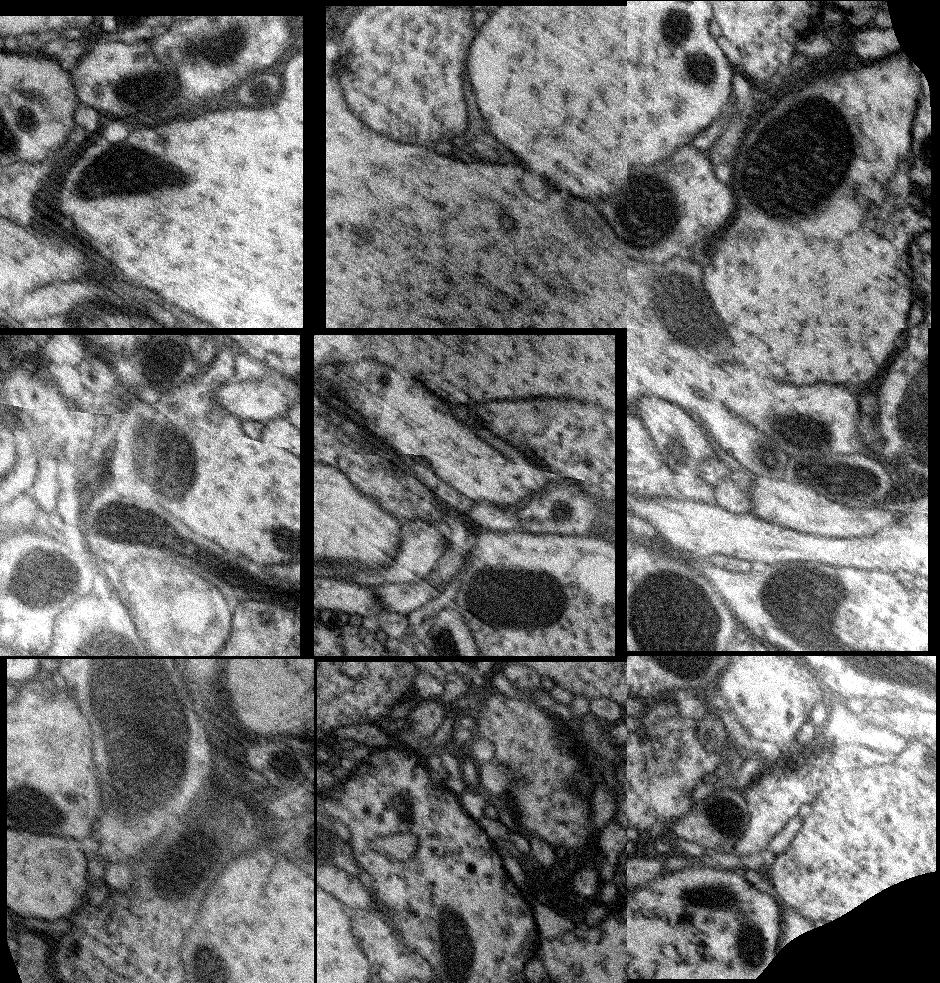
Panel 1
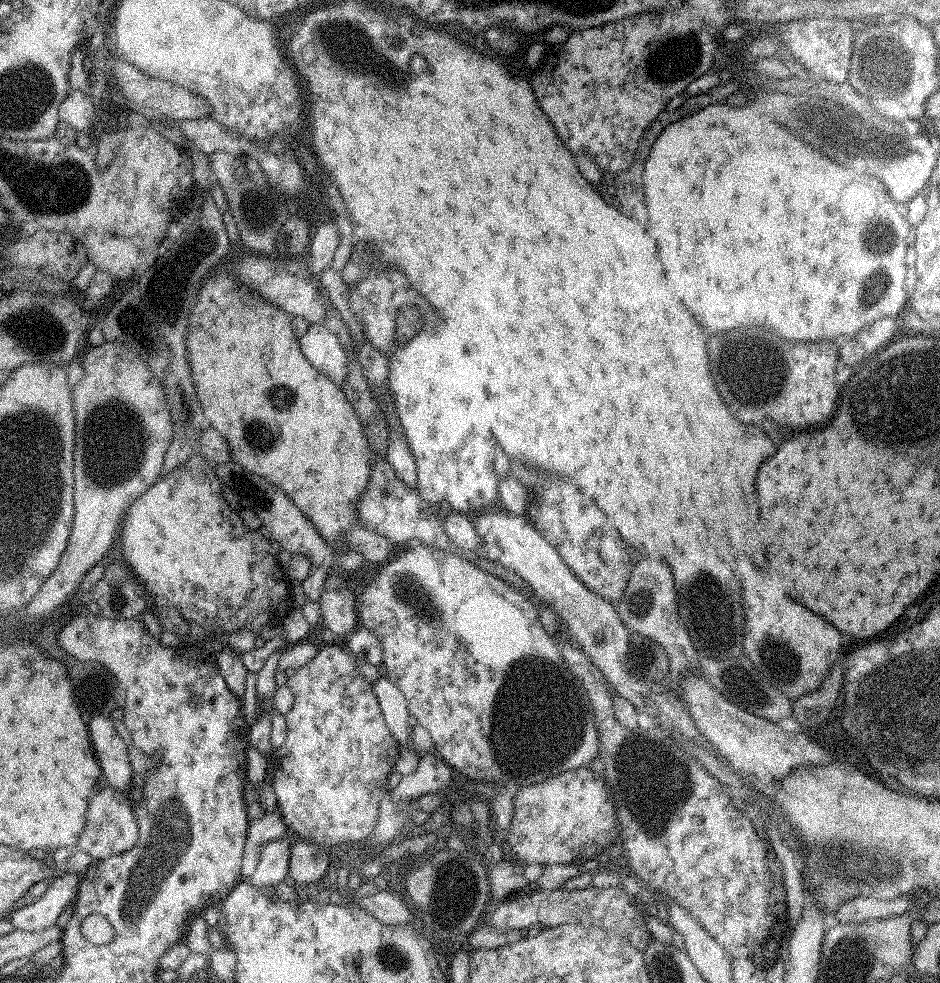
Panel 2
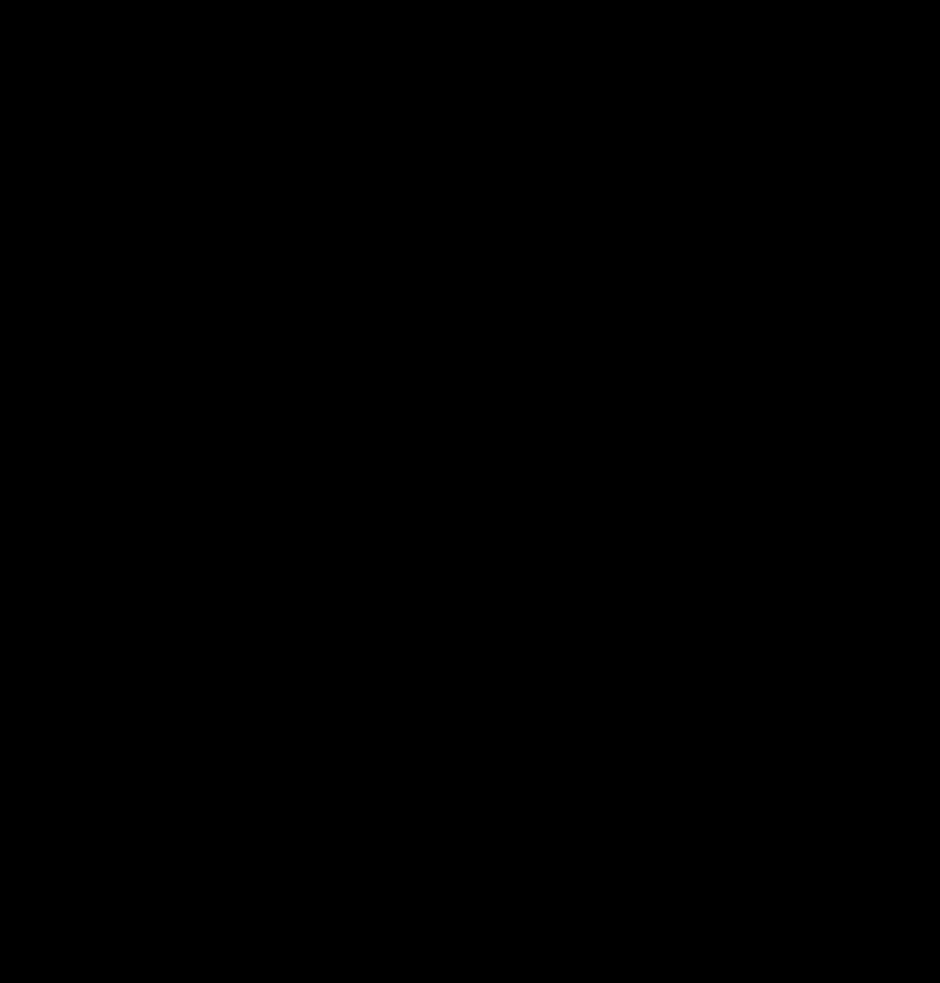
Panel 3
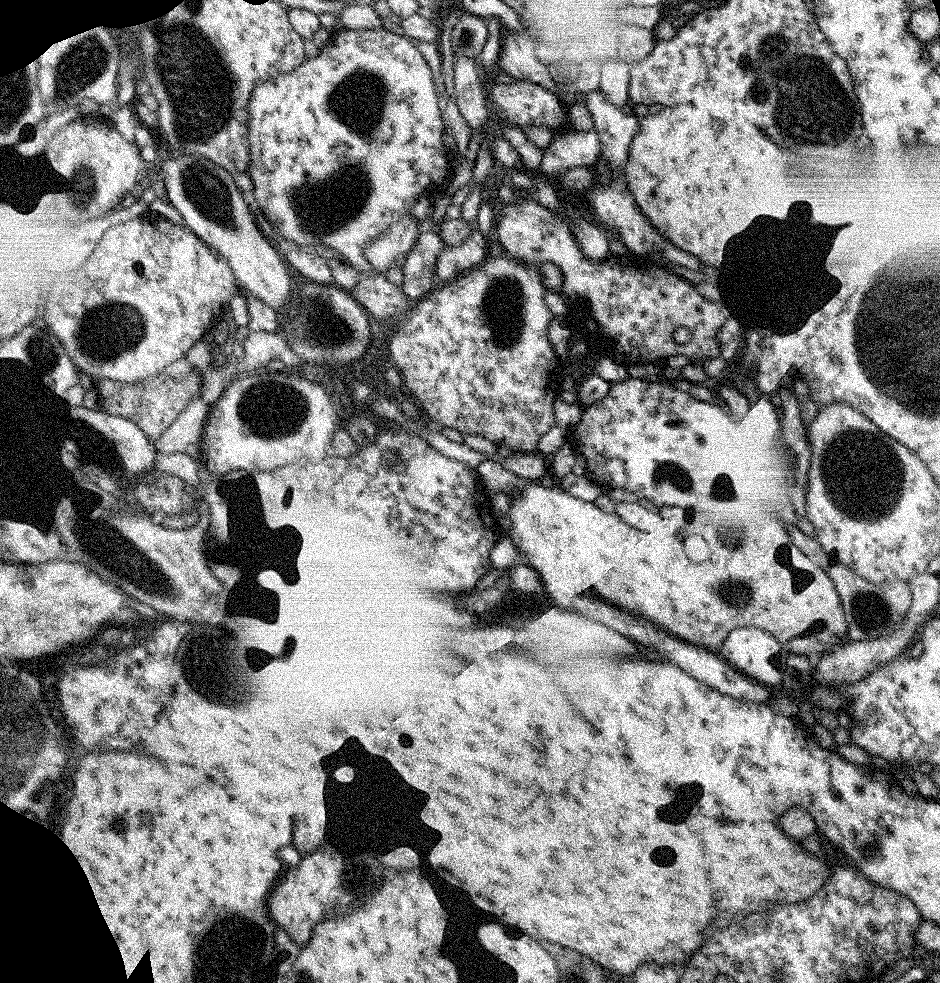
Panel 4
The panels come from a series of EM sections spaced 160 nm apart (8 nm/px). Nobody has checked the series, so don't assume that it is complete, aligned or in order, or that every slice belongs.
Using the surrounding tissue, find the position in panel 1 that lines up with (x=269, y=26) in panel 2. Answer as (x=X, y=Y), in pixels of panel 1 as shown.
(x=57, y=201)

